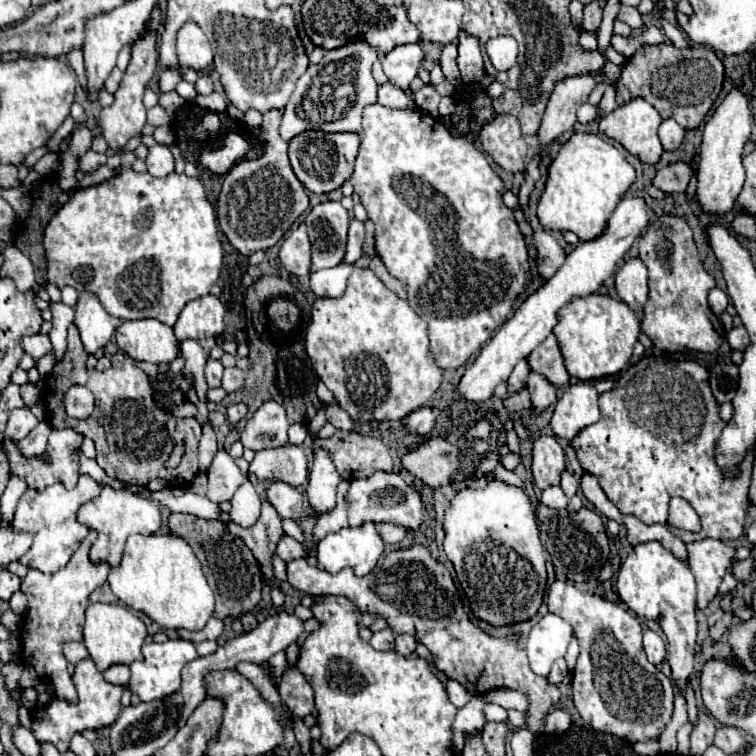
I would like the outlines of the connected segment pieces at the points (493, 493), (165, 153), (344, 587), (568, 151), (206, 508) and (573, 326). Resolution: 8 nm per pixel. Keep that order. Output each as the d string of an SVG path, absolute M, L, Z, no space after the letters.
M499 480L483 490L467 488L451 498L443 526L445 554L455 566L457 580L477 620L507 626L531 620L539 612L547 588L545 550L525 490Z
M157 144L153 148L149 148L149 156L147 156L147 168L149 168L149 174L153 176L167 176L173 172L173 166L175 166L175 158L171 154L171 150L163 144Z
M411 546L407 550L391 552L389 556L379 560L379 564L373 568L373 572L367 574L365 578L357 578L351 572L351 568L343 568L339 574L329 574L321 568L309 566L303 558L291 560L291 562L287 562L287 582L295 590L305 592L309 596L325 596L325 594L347 596L361 612L377 612L379 616L387 618L389 626L395 628L395 634L401 634L401 632L413 634L417 642L425 644L431 650L431 654L435 656L437 670L445 672L447 678L453 678L459 684L463 684L471 694L481 696L481 694L487 694L489 690L497 690L497 688L513 688L513 690L525 692L531 700L531 706L527 712L527 726L535 736L543 732L543 722L545 722L549 708L555 706L561 698L561 692L557 686L549 684L549 680L543 680L541 676L535 676L531 672L531 668L527 664L527 654L525 654L525 650L519 650L519 646L517 646L519 642L515 638L501 638L501 640L491 638L465 616L461 598L459 598L457 590L453 588L453 580L451 580L449 570L441 562L431 558L431 554L425 546Z
M573 134L549 166L549 178L537 206L537 216L545 230L571 230L583 242L595 240L605 232L611 212L621 202L635 178L635 168L613 144L593 134Z
M163 488L157 492L149 492L149 498L153 498L155 502L159 502L161 506L165 506L171 512L187 512L199 518L217 518L219 516L219 504L211 502L205 496L197 496L189 490L185 490L183 496L173 496L169 488Z
M595 294L567 304L567 308L559 312L559 324L553 332L559 340L559 346L563 348L569 374L587 382L617 374L627 366L641 332L641 320L635 316L633 308L627 308L627 304L605 294Z

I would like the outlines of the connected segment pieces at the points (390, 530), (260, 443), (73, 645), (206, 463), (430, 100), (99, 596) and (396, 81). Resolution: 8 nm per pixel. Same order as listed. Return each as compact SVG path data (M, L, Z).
M377 524L377 532L379 532L381 540L387 544L399 544L407 534L403 528L399 528L395 524Z
M269 400L247 422L241 434L241 444L245 448L251 448L253 452L259 452L263 448L285 446L289 442L287 428L289 428L289 422L285 416L285 408Z
M67 642L65 648L63 648L63 652L65 652L65 658L67 658L73 666L75 666L77 662L89 658L89 652L87 652L87 648L85 648L83 642Z
M207 422L207 424L203 426L203 438L201 438L201 442L199 442L199 464L201 464L201 472L205 472L205 470L211 466L215 454L217 454L215 432L213 432L211 424Z
M423 86L419 92L415 92L415 94L413 94L413 98L415 98L415 104L417 104L423 112L427 112L427 114L429 114L429 116L433 116L435 120L439 120L437 106L439 106L441 96L439 96L431 86Z
M103 584L101 588L97 588L91 596L89 596L91 602L109 602L109 604L119 604L119 598L111 592L109 584Z
M403 44L399 48L393 48L381 60L385 74L389 76L389 82L401 90L407 90L421 68L423 56L425 54L419 44Z

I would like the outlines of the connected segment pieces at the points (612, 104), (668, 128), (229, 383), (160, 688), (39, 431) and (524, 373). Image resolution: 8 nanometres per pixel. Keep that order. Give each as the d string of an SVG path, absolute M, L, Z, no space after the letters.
M613 84L607 86L607 90L605 90L605 94L603 94L601 102L599 102L599 108L601 108L599 118L605 116L605 114L609 114L609 112L613 112L617 108L617 102L615 102L615 86Z
M667 118L661 122L659 140L661 140L663 150L677 150L683 142L683 136L685 136L685 130L673 118Z
M233 366L233 368L225 368L221 388L223 388L227 394L239 390L239 388L243 386L243 382L245 382L245 372L243 372L243 370L239 370L237 366Z
M175 638L175 640L167 640L163 644L157 644L157 642L151 642L151 644L145 644L143 646L143 660L141 662L133 662L129 668L131 668L131 678L129 678L129 690L133 694L139 696L141 702L151 702L151 700L157 700L157 698L165 698L173 692L179 690L181 686L181 670L187 662L199 658L197 652L195 652L195 644L189 642L189 640L181 640L181 638Z
M43 420L39 422L23 440L19 440L19 448L25 456L35 456L39 452L43 452L43 448L47 446L47 436L51 434L51 426Z
M519 360L519 364L513 368L509 380L507 380L507 392L509 394L517 394L525 388L527 384L527 376L529 376L529 368L527 368L527 360Z

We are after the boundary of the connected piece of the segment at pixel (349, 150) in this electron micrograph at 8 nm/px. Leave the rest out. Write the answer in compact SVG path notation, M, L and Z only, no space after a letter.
M305 130L289 140L289 162L295 176L315 194L325 194L341 188L351 176L353 162L359 150L359 136L353 132L331 134L323 130Z

